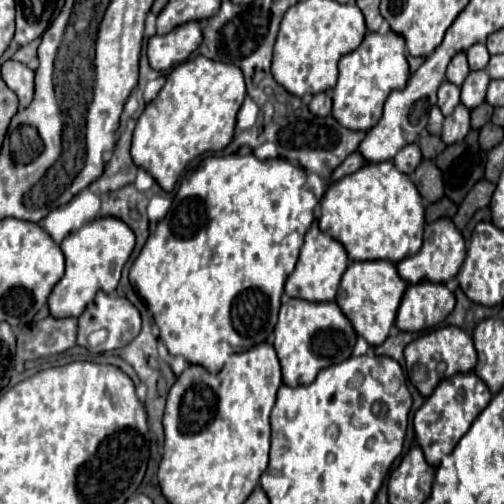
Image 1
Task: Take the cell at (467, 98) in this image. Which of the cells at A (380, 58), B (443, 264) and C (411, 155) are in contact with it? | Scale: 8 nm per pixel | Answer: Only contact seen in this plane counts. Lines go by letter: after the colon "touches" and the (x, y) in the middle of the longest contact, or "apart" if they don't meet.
A: apart
B: apart
C: apart

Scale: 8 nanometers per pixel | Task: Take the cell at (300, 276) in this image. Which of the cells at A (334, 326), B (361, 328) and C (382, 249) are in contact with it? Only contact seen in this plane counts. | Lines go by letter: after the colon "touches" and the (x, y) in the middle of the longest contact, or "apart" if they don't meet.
A: touches (310, 300)
B: touches (340, 280)
C: touches (333, 238)

